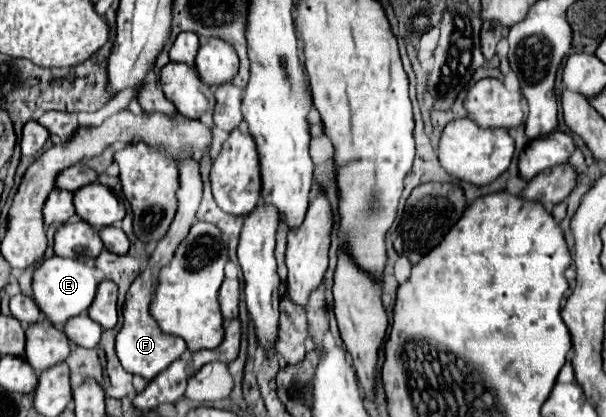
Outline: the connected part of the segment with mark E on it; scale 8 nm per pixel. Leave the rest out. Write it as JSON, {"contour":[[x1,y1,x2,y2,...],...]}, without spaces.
{"contour":[[52,256,44,260,36,268,34,278,32,278,34,300,38,308,46,314,46,318,54,324,66,322,72,316,86,312,96,296,96,288,98,288,98,274,92,262,78,262,78,260,62,258,62,256]]}

